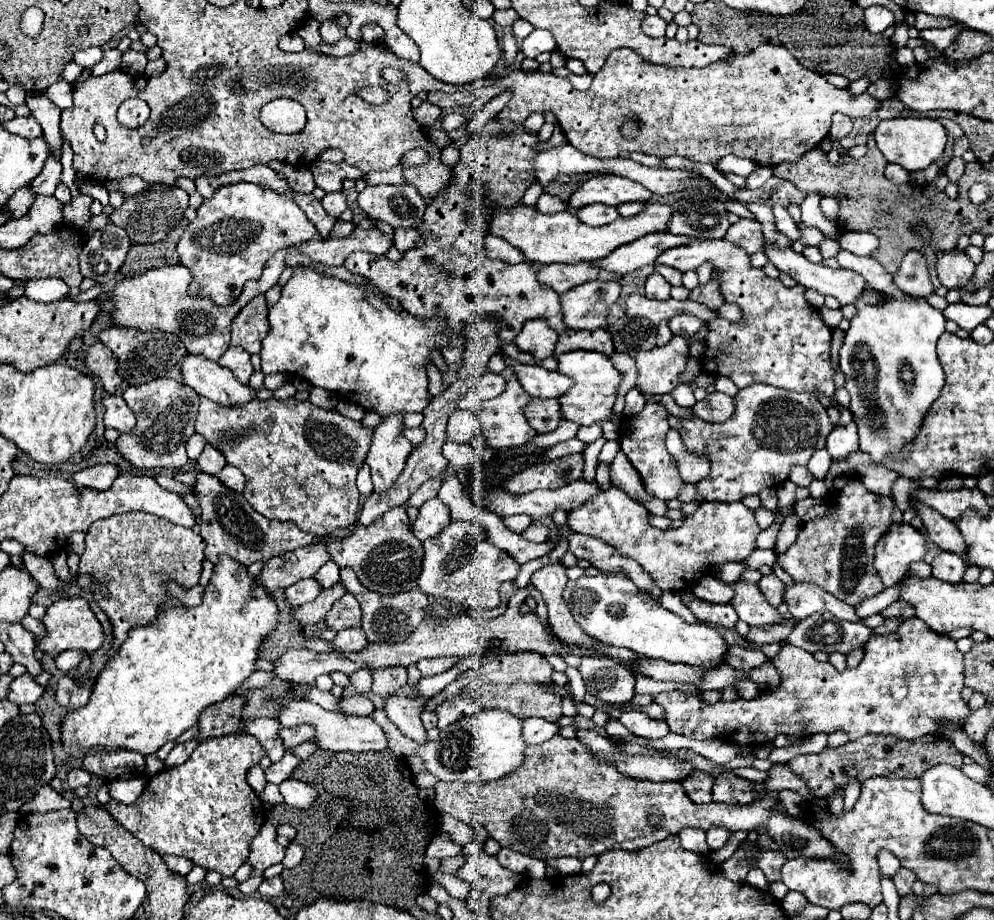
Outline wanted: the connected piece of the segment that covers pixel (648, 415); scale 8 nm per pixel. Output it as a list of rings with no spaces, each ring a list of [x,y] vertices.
[[[649,400],[639,414],[623,418],[621,424],[619,424],[621,450],[627,454],[631,464],[641,474],[647,492],[661,498],[661,500],[679,498],[679,494],[681,494],[681,490],[685,486],[685,482],[679,476],[677,464],[673,462],[671,454],[667,454],[667,448],[665,448],[665,436],[667,436],[669,430],[671,430],[671,426],[669,426],[667,408],[661,402],[653,402],[653,400]]]

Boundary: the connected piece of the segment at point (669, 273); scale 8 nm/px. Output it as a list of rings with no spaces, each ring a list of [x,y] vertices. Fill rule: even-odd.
[[[655,264],[655,270],[671,284],[671,286],[681,286],[681,272],[677,272],[677,270],[673,270],[673,268],[669,268],[669,266],[659,266],[659,264]]]

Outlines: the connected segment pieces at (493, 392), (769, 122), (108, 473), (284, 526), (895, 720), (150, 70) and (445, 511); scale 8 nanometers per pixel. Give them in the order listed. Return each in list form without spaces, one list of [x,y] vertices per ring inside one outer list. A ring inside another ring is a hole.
[[[485,372],[477,382],[475,388],[471,388],[471,394],[467,392],[463,400],[463,408],[469,410],[469,406],[477,406],[481,400],[489,400],[499,396],[505,390],[505,378],[495,372]]]
[[[761,44],[745,56],[735,54],[731,62],[721,60],[705,68],[669,68],[649,64],[647,60],[641,60],[637,52],[621,48],[609,54],[607,66],[595,74],[591,88],[585,92],[575,90],[571,80],[555,74],[545,74],[541,70],[511,70],[493,86],[453,94],[437,90],[429,92],[427,100],[439,108],[481,108],[505,88],[513,90],[511,102],[499,112],[505,130],[515,128],[533,112],[551,110],[569,144],[573,144],[579,152],[601,160],[619,158],[621,152],[639,152],[657,158],[679,154],[711,164],[727,154],[749,158],[761,166],[797,162],[807,150],[815,148],[829,134],[831,116],[835,112],[857,118],[867,116],[881,104],[869,98],[865,92],[851,98],[847,90],[835,88],[821,74],[801,66],[787,48],[773,44]],[[707,112],[739,114],[717,116],[717,126],[707,126],[707,122],[715,118],[713,114],[707,116]],[[741,112],[745,114],[741,116]],[[631,116],[639,116],[641,132],[633,140],[623,140],[619,136],[619,126]],[[753,120],[757,120],[757,130],[737,130],[741,128],[741,122]]]
[[[95,464],[95,466],[89,466],[89,468],[73,474],[71,482],[79,484],[79,486],[95,488],[95,490],[107,490],[107,488],[111,488],[111,484],[119,476],[119,472],[121,470],[117,464]]]
[[[195,470],[193,494],[201,506],[201,536],[207,544],[205,558],[213,564],[217,562],[219,554],[227,554],[229,558],[239,560],[243,566],[249,566],[253,562],[267,562],[279,554],[309,546],[317,540],[317,536],[313,536],[311,532],[303,532],[291,520],[281,522],[263,518],[257,510],[253,510],[243,494],[229,492],[229,488],[225,488],[215,476],[209,476],[201,470]]]
[[[909,618],[901,624],[901,628],[895,632],[895,634],[889,634],[889,636],[871,636],[871,640],[867,642],[867,650],[865,650],[865,656],[861,660],[861,664],[853,670],[843,670],[839,672],[837,668],[833,668],[829,662],[819,662],[813,658],[813,654],[801,650],[801,648],[795,648],[791,644],[785,644],[779,652],[779,656],[773,660],[773,664],[777,666],[779,674],[781,674],[781,686],[775,688],[775,690],[765,690],[761,692],[759,698],[755,700],[735,700],[735,702],[715,702],[715,704],[707,704],[701,700],[701,694],[695,692],[695,694],[687,694],[687,692],[681,692],[681,690],[673,690],[673,692],[663,692],[655,698],[657,704],[661,704],[667,712],[665,716],[665,722],[669,724],[671,732],[677,732],[677,734],[683,734],[683,736],[689,736],[693,740],[707,740],[707,738],[713,738],[713,736],[719,736],[719,734],[727,734],[727,732],[741,732],[739,738],[733,738],[737,742],[745,742],[749,746],[755,746],[753,744],[753,738],[755,742],[765,742],[765,740],[773,740],[777,734],[793,734],[793,736],[809,736],[809,734],[815,734],[815,732],[825,732],[825,734],[831,734],[835,730],[845,730],[849,734],[849,740],[857,740],[861,736],[865,736],[867,732],[871,734],[895,734],[899,738],[905,738],[905,740],[913,740],[913,738],[921,738],[925,734],[937,734],[937,732],[943,732],[945,728],[963,728],[965,726],[965,720],[971,716],[971,708],[969,704],[961,698],[961,690],[963,690],[963,654],[957,650],[955,646],[955,640],[943,636],[943,634],[937,634],[933,630],[927,628],[927,624],[921,624],[919,618]]]
[[[159,58],[154,61],[149,61],[146,65],[144,74],[148,77],[161,75],[166,68],[166,62],[163,58]]]
[[[431,498],[419,508],[417,522],[413,524],[413,534],[423,542],[427,538],[437,536],[449,524],[449,520],[449,508],[439,498]]]

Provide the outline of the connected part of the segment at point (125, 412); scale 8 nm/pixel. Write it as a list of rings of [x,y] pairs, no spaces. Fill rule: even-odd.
[[[121,390],[117,394],[113,394],[113,396],[105,394],[103,396],[103,404],[107,408],[105,418],[103,418],[105,420],[105,428],[115,428],[121,434],[125,434],[137,422],[135,416],[133,416],[133,412],[131,412],[131,408],[125,404],[125,400],[121,396]]]

